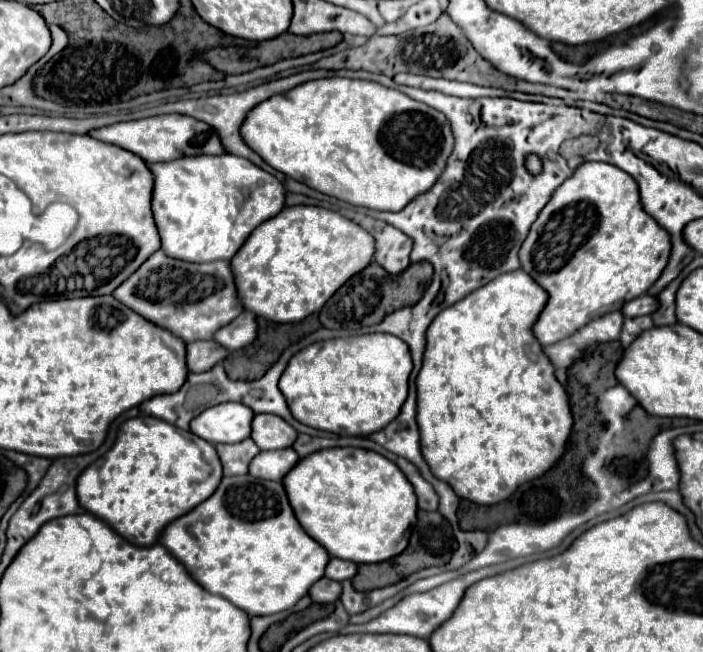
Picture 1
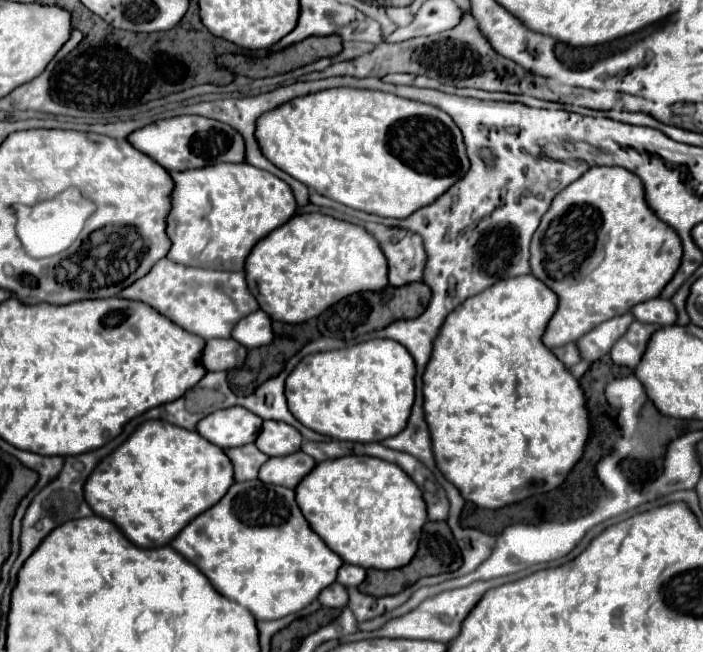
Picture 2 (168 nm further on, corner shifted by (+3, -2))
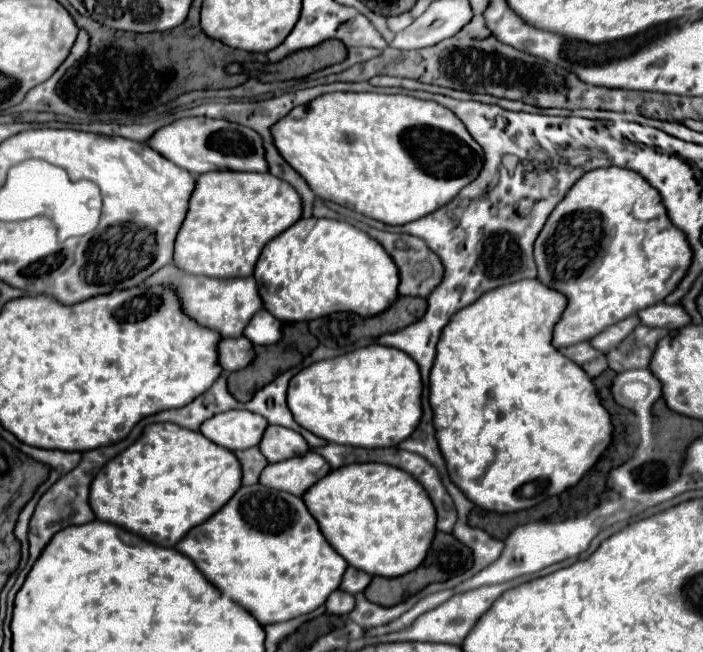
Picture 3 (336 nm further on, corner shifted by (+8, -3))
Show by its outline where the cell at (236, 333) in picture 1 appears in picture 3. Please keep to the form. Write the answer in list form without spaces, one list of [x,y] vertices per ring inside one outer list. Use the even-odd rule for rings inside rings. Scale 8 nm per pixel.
[[[261,310],[257,312],[251,322],[245,328],[245,336],[257,344],[257,346],[269,346],[269,344],[277,344],[281,340],[281,320],[273,318],[271,312]]]

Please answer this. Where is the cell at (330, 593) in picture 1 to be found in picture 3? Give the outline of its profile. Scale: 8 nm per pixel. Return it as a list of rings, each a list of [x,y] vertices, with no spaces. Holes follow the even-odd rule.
[[[335,590],[329,600],[327,600],[327,610],[333,612],[333,614],[339,614],[339,616],[345,616],[349,614],[353,608],[355,608],[355,598],[343,590]]]

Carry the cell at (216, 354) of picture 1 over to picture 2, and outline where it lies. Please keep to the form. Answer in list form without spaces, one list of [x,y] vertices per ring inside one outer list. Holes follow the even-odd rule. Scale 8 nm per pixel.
[[[208,339],[200,357],[206,371],[228,371],[240,367],[244,359],[246,347],[242,347],[234,339]]]

